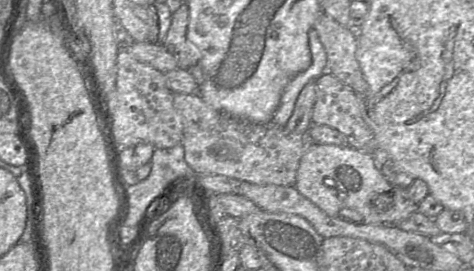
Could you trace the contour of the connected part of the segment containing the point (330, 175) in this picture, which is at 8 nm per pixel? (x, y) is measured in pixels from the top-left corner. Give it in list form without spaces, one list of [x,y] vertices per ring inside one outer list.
[[[313,144],[302,156],[297,170],[295,188],[331,217],[359,224],[397,225],[406,219],[417,205],[407,198],[404,189],[389,183],[375,165],[371,154],[348,146]]]

